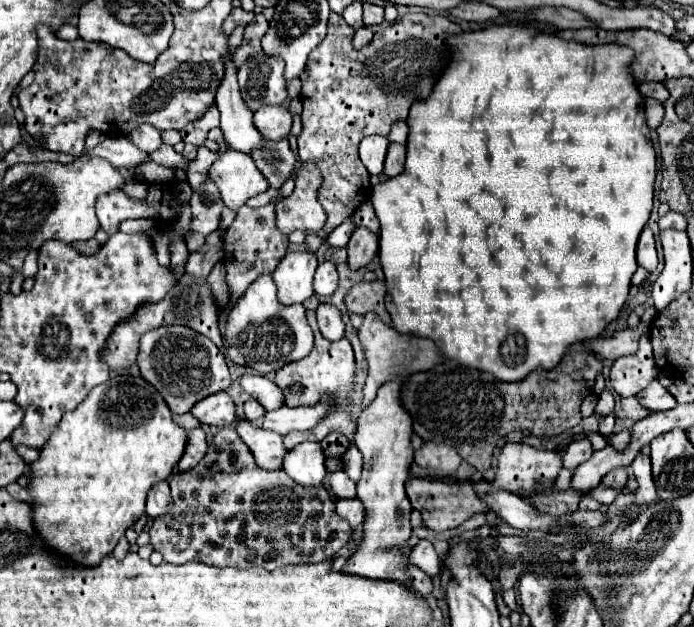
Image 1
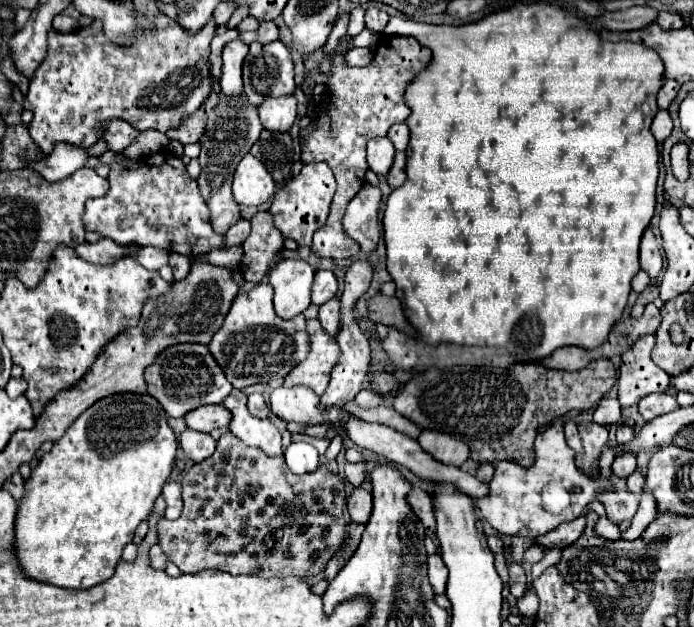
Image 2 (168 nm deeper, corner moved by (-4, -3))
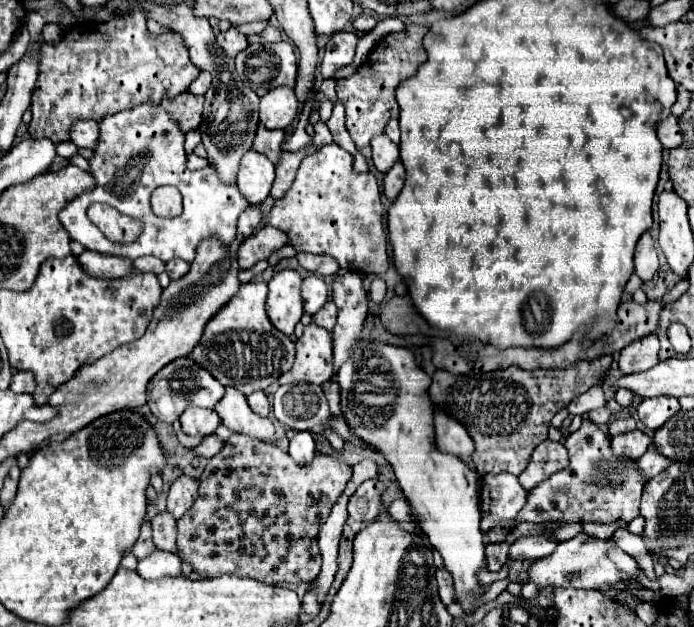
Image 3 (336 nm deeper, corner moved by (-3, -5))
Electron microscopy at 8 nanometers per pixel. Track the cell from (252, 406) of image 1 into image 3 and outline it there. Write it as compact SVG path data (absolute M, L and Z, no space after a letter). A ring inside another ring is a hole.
M254 391L252 395L248 395L248 403L254 413L258 413L262 417L270 415L270 403L268 403L268 397L264 391Z

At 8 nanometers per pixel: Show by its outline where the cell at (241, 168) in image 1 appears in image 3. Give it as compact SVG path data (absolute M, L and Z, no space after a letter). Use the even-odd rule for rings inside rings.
M250 149L240 163L238 187L250 205L260 205L274 183L274 163L262 153Z

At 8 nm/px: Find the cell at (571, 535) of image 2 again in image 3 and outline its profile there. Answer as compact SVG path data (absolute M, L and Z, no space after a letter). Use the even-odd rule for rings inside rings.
M540 535L540 537L520 537L516 539L512 545L510 545L510 551L508 551L508 559L520 559L520 561L526 561L526 559L540 559L540 557L546 557L550 555L554 549L556 549L558 541L546 537L546 535Z

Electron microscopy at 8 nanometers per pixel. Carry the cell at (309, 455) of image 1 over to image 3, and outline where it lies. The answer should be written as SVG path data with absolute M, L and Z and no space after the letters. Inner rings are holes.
M296 433L290 439L290 455L298 463L308 463L314 459L316 449L314 449L314 437L310 433Z

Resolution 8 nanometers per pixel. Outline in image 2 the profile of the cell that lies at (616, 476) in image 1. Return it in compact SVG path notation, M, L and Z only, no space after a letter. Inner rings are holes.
M623 453L621 457L617 455L611 469L615 477L629 477L635 471L635 455L633 453Z

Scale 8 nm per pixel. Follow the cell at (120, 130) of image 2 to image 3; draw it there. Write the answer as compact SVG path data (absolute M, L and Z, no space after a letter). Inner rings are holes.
M74 121L70 129L70 141L76 147L94 149L98 143L98 123L96 121Z

